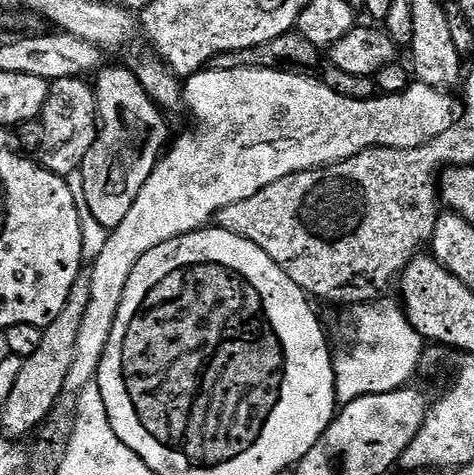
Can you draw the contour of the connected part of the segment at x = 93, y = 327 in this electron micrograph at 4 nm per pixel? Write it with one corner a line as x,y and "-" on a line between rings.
205,68
189,76
182,87
182,99
185,106
192,110
192,119
196,124
169,149
168,155
162,156
157,163
155,160
134,205
130,205
130,213
122,217
117,227
111,228
102,253
98,253
91,264
90,303
86,305
82,325
78,325
78,345
74,345
74,365
70,365
70,373
66,377
65,392
83,392
89,386
87,383
95,380
110,329
114,327
120,295
126,289
126,281
136,264
132,247
136,253
145,255
150,253
150,249
174,237
199,231
226,205
246,201
246,197
254,197
254,193
287,175
339,163
372,147
417,148
445,132
452,124
456,108
449,95
441,88
416,81
398,94
381,94
374,99
343,97
311,76
284,69

